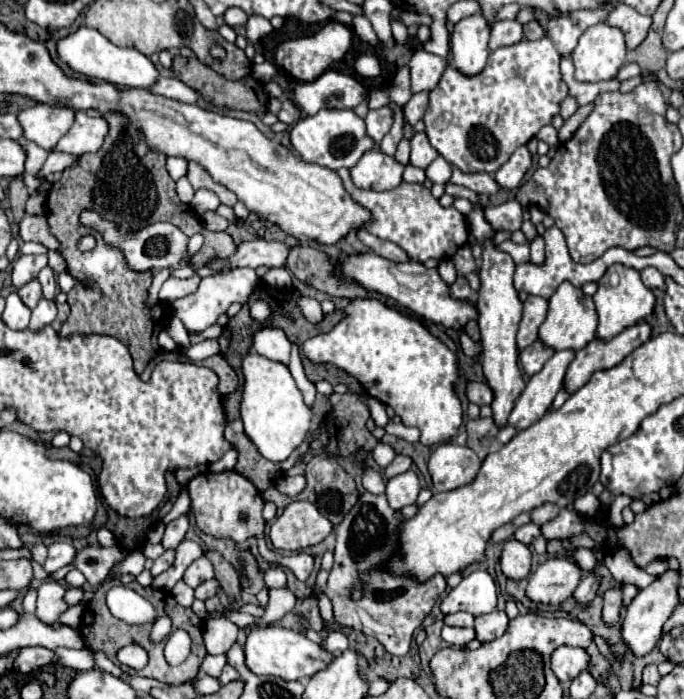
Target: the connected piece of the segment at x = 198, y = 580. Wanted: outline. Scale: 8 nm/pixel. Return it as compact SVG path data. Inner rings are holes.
M203 555L203 557L199 557L195 563L191 563L189 567L187 567L187 571L185 571L185 575L183 575L183 581L189 585L189 587L197 587L197 585L201 585L203 581L207 581L207 579L211 579L213 577L213 565L211 565L211 561Z

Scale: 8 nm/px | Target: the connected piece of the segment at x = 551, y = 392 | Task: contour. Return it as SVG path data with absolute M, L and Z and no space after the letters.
M571 349L557 351L545 363L545 367L529 379L527 387L515 401L515 407L509 415L509 425L523 431L533 423L537 423L547 413L557 391L561 389L567 365L573 361L573 357L575 357L575 351Z

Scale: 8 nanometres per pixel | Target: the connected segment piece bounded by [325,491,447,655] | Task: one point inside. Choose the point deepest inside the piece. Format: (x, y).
(392, 608)

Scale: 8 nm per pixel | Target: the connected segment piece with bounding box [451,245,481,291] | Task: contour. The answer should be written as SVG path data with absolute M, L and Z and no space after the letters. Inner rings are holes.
M469 245L459 247L459 251L457 251L451 259L453 259L453 263L455 263L457 273L459 273L459 275L463 275L463 277L467 277L469 285L471 285L475 291L479 291L481 281L479 281L479 275L475 273L477 261L475 261L475 259L473 259L473 255L471 255L471 247L469 247Z

